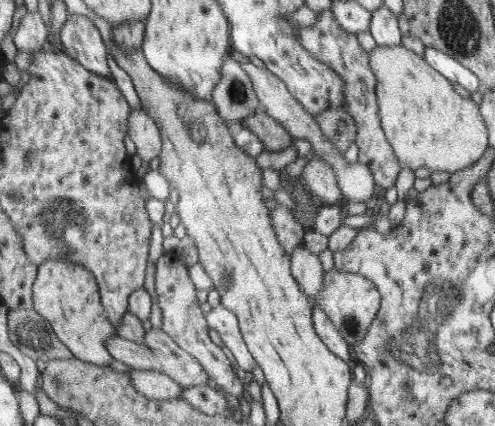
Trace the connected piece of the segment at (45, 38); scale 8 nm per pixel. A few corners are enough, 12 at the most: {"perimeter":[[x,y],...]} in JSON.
{"perimeter":[[39,12],[27,13],[14,32],[18,53],[51,46]]}

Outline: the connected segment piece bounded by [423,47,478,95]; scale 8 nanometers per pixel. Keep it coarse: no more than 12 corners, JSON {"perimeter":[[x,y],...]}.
{"perimeter":[[440,49],[423,57],[459,90],[478,90],[477,73]]}

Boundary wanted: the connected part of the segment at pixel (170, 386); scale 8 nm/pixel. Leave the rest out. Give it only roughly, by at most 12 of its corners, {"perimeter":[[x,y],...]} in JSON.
{"perimeter":[[130,369],[138,392],[179,399],[183,387],[161,370]]}

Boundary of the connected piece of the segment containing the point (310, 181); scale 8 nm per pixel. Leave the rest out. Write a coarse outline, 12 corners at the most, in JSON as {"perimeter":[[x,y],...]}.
{"perimeter":[[324,160],[301,170],[306,188],[322,205],[345,200],[336,171]]}

